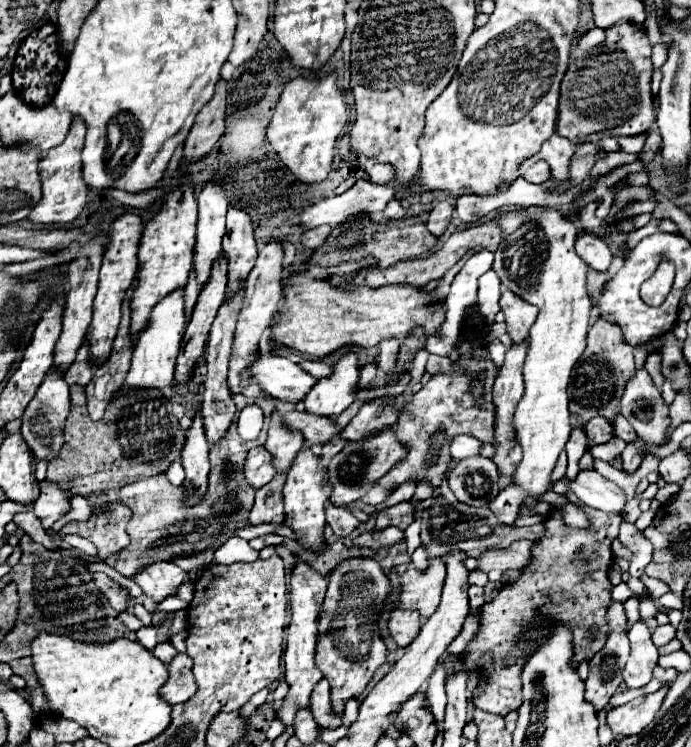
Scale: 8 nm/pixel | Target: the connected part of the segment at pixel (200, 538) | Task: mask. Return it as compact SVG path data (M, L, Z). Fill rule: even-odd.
M267 424L255 442L243 442L237 436L237 432L233 432L231 428L229 436L213 446L207 498L197 506L185 506L183 504L187 500L185 488L171 486L165 474L123 486L119 490L121 500L133 502L133 518L127 526L131 544L127 546L125 552L133 552L133 554L123 554L123 552L111 554L107 556L107 564L115 568L119 574L123 574L125 578L133 578L137 570L141 570L141 566L145 564L149 566L161 560L177 560L209 548L217 550L235 534L237 528L249 526L247 516L249 516L249 510L253 508L255 494L249 492L249 488L245 488L243 464L245 464L249 446L263 444L263 440L267 438L265 430L267 430Z

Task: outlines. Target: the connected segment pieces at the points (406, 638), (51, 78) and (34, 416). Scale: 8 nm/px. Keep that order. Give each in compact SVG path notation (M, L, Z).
M393 610L387 630L391 638L397 642L397 646L405 648L407 644L413 642L413 638L421 630L421 616L419 612L413 610Z
M45 24L41 30L37 30L37 36L29 34L29 38L21 44L11 78L13 78L15 92L25 104L35 106L35 108L43 108L51 104L67 68L67 58L61 56L59 50L61 48L59 48L59 40L57 40L57 32L53 24Z
M49 372L43 380L43 384L39 386L35 398L29 402L29 406L25 408L25 414L21 416L21 436L25 440L25 444L29 446L29 450L33 452L35 460L45 460L51 462L59 456L61 448L63 448L63 422L69 414L69 386L65 384L63 376L57 372Z

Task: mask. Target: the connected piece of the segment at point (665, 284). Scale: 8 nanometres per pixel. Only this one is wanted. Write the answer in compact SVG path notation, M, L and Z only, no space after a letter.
M663 258L659 262L655 274L641 284L643 302L649 306L659 306L665 300L665 296L671 292L673 276L675 276L675 264L667 258Z

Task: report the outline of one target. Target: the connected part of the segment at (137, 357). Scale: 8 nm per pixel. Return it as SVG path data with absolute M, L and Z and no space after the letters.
M183 290L171 292L161 304L157 304L151 312L151 320L147 328L139 334L135 350L133 350L133 360L131 360L131 370L121 386L121 394L127 394L133 388L165 388L171 386L173 374L175 374L175 358L179 352L181 344L181 332L185 328L185 312L183 312Z

